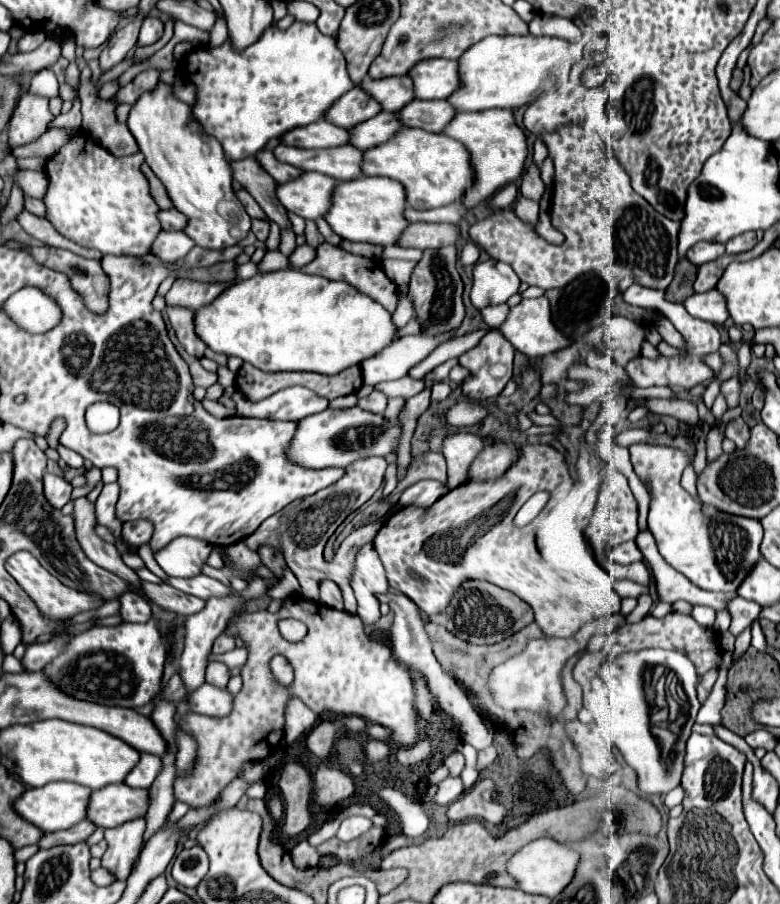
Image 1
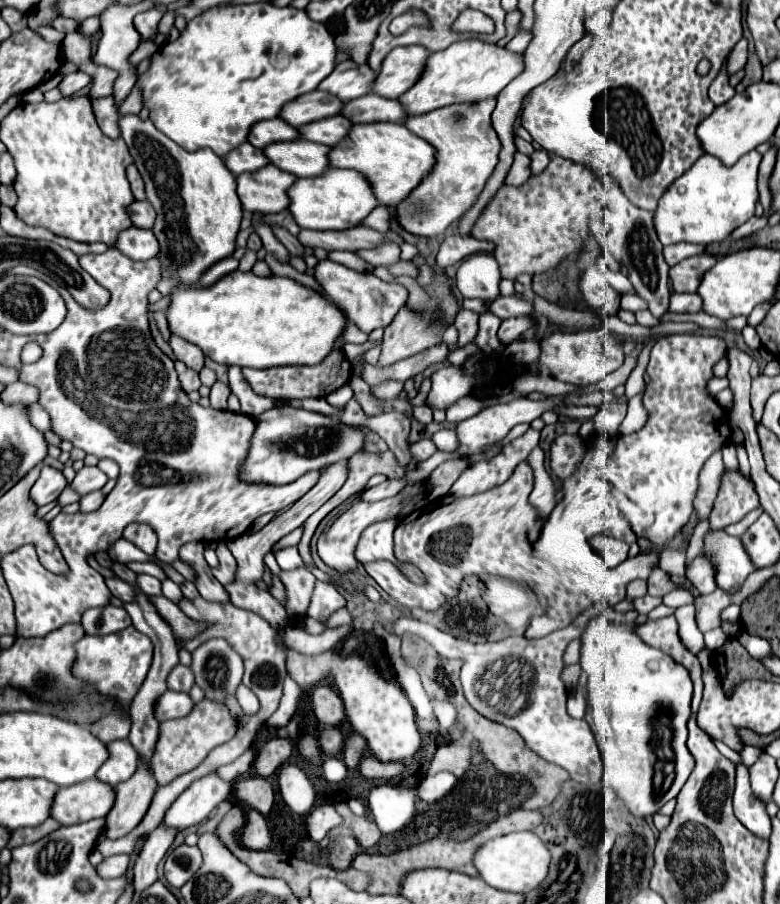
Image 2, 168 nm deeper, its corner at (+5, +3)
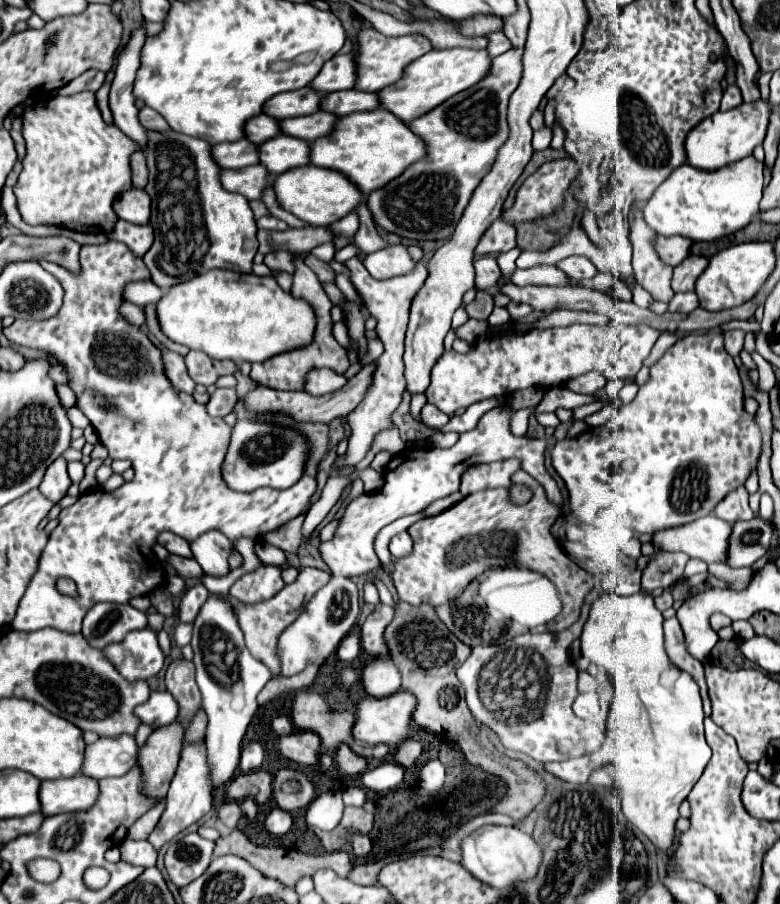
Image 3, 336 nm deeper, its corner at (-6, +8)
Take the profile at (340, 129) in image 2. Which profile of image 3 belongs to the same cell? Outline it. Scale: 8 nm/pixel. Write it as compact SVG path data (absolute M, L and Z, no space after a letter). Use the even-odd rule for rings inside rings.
M318 110L312 116L288 118L288 120L280 120L278 124L280 124L284 134L290 134L294 138L310 142L310 140L316 140L316 138L330 134L334 130L334 122L336 122L336 116L332 116L324 110Z

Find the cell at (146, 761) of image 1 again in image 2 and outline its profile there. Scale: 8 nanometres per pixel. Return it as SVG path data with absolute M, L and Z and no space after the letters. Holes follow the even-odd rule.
M127 739L111 741L107 747L109 747L111 757L97 771L97 779L105 781L109 785L127 781L137 771L137 765L139 765L137 751L133 749L133 745Z

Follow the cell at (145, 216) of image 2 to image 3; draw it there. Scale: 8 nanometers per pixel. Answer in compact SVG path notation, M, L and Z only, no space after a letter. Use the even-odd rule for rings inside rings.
M130 188L128 192L122 192L114 200L112 208L120 220L132 224L148 224L150 220L150 196L138 188Z

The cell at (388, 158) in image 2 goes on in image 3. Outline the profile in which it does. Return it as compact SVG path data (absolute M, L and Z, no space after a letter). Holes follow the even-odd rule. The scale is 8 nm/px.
M378 108L376 112L356 112L352 116L342 116L336 120L332 134L310 142L310 164L344 174L364 196L388 184L424 154L426 146L420 144L420 138L384 108Z

